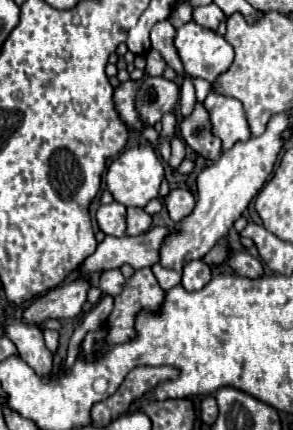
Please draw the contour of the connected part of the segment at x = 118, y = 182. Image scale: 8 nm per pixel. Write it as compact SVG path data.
M135 146L121 152L107 168L105 182L107 190L113 194L113 198L123 206L145 206L149 200L157 198L159 184L163 178L163 162L157 158L155 150L149 146Z

